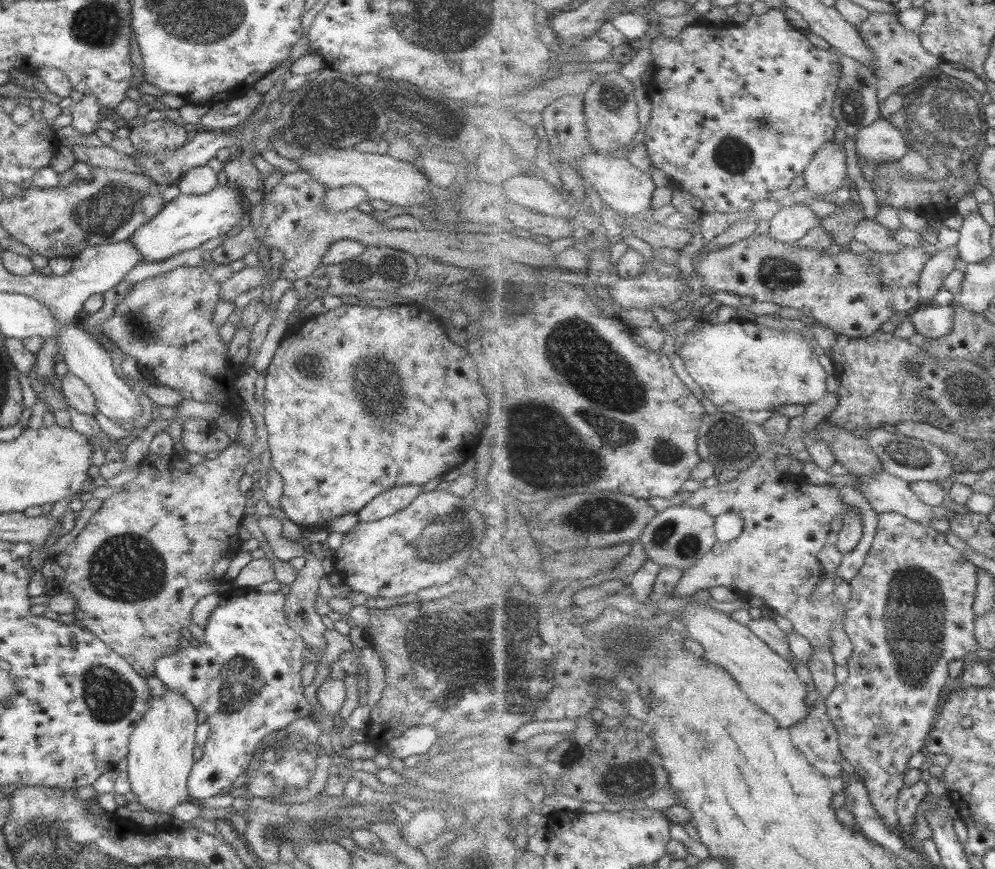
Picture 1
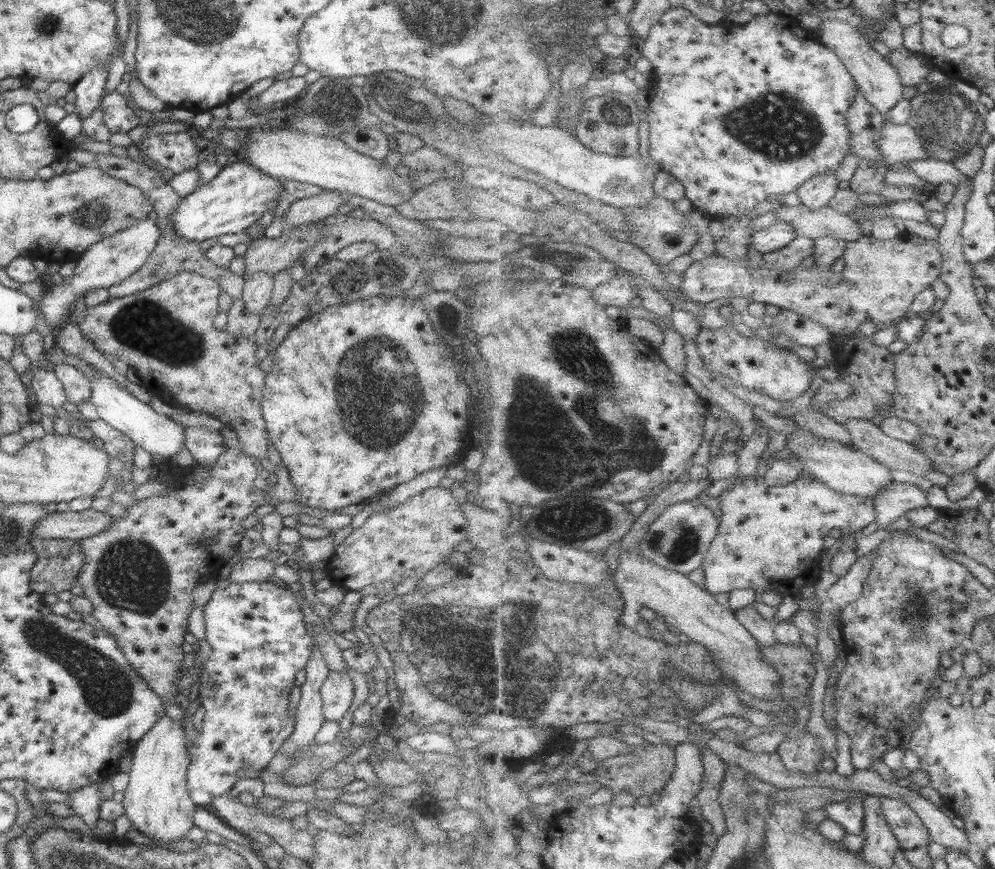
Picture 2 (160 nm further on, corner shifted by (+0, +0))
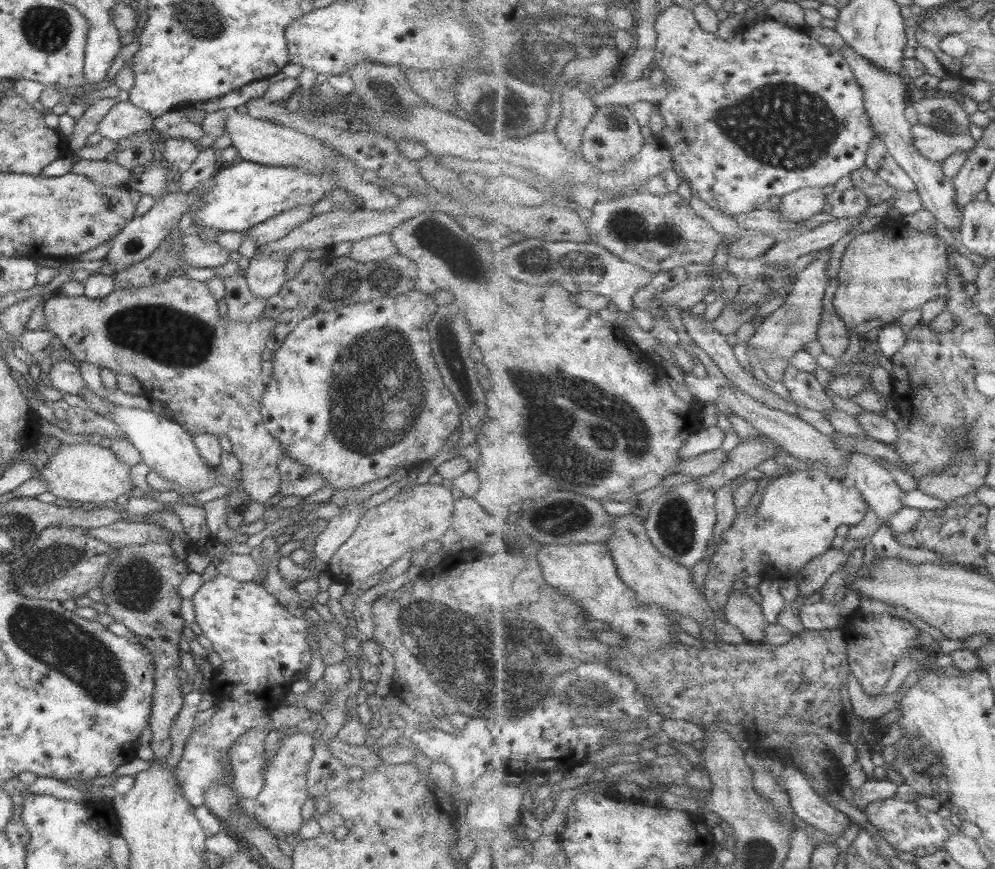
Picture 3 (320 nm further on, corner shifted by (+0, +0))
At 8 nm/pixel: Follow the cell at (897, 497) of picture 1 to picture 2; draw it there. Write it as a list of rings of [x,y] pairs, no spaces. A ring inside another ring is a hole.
[[[798,425],[798,429],[788,434],[788,444],[793,453],[801,461],[801,469],[811,473],[815,479],[822,481],[825,485],[835,491],[846,492],[874,500],[879,491],[885,490],[887,486],[895,484],[891,469],[863,452],[853,450],[835,440],[823,440],[817,438],[813,432],[807,432]]]

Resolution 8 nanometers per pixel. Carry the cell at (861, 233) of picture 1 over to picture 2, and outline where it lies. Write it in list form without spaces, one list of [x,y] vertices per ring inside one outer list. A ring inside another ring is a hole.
[[[804,205],[780,206],[773,212],[781,222],[790,222],[797,231],[798,236],[821,238],[835,236],[847,241],[854,241],[864,237],[861,226],[852,215],[845,215],[831,206],[811,211]]]

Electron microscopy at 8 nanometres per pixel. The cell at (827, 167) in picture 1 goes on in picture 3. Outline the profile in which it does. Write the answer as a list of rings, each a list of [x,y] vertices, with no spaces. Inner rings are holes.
[[[823,188],[799,189],[795,193],[780,198],[777,210],[785,218],[802,222],[815,214],[824,213],[828,205],[827,197]]]

